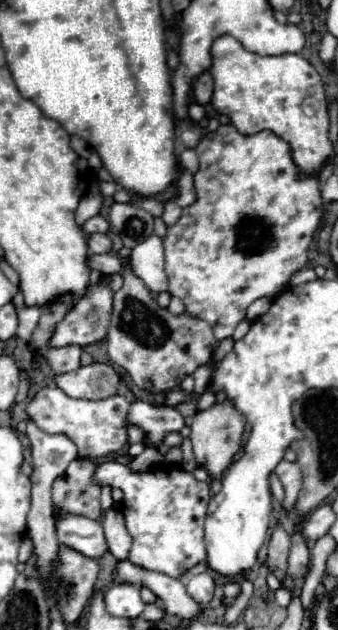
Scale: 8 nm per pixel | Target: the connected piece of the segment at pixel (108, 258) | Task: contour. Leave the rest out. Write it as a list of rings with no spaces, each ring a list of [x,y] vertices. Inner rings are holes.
[[[89,254],[87,256],[87,266],[91,270],[99,270],[103,274],[119,274],[123,264],[117,256],[113,254]]]

